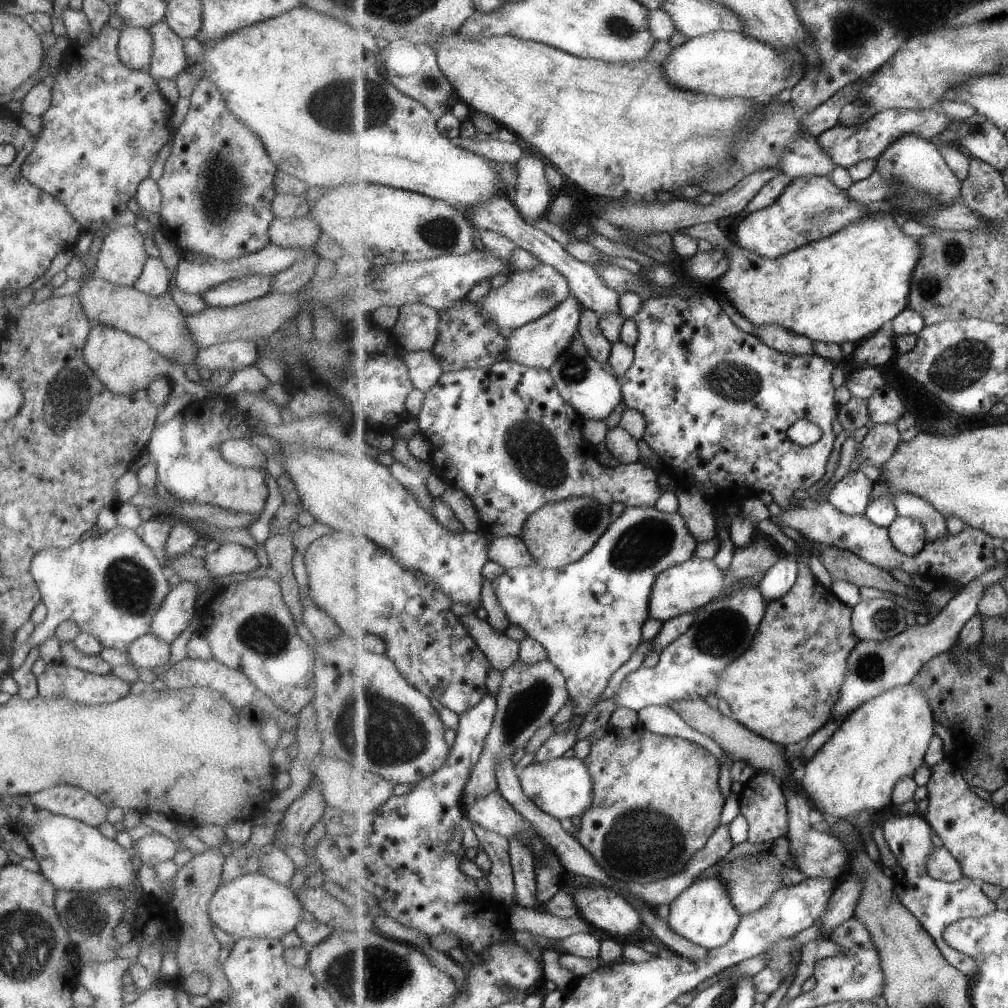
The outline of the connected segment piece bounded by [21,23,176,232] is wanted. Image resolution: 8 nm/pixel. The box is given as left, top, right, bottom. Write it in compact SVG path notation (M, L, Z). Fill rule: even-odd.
M106 23L100 34L93 36L88 44L70 41L58 75L51 81L53 97L50 108L41 116L43 130L37 137L34 150L21 165L22 176L64 203L85 232L93 232L112 222L127 208L126 204L135 196L140 182L149 176L158 152L173 138L176 130L173 106L160 93L157 80L147 72L131 69L119 59L120 33L120 29Z

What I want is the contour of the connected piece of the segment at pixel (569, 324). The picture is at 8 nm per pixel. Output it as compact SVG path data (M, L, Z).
M572 292L549 315L510 332L509 350L507 351L508 360L516 361L532 368L551 369L554 367L559 362L563 352L567 351L568 347L575 342L579 334L584 309L583 302Z

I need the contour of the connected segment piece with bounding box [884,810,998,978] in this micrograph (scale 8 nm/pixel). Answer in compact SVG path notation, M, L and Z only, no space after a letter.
M890 810L888 820L884 826L885 836L890 850L896 858L897 864L902 868L904 875L895 888L895 896L902 901L921 921L930 932L937 937L939 947L956 968L965 972L971 978L979 974L977 960L955 949L948 944L944 931L952 923L968 917L982 917L991 915L998 910L996 902L984 892L984 882L970 877L964 877L955 883L949 883L932 876L929 861L935 852L934 831L926 816L920 813L914 816L899 816L895 810Z

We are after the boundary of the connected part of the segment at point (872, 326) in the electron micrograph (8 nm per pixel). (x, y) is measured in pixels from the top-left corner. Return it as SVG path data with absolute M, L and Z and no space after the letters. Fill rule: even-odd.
M875 210L867 219L851 224L835 235L807 244L777 259L738 246L718 222L694 225L680 233L689 234L696 240L709 240L714 248L727 250L731 269L715 286L718 295L729 300L750 322L756 326L779 324L813 341L826 343L860 342L862 338L876 334L886 322L898 318L909 307L915 268L923 255L920 239L907 235L894 215L880 210Z

